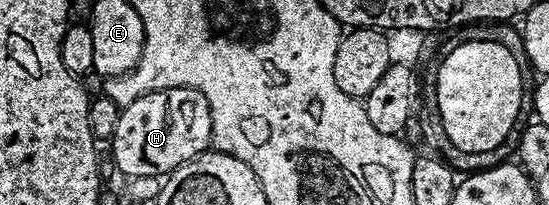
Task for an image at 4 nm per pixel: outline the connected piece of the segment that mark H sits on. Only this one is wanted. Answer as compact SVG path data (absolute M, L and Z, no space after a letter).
M166 88L146 92L118 114L119 121L111 136L111 156L127 178L166 177L211 148L213 118L201 90Z

